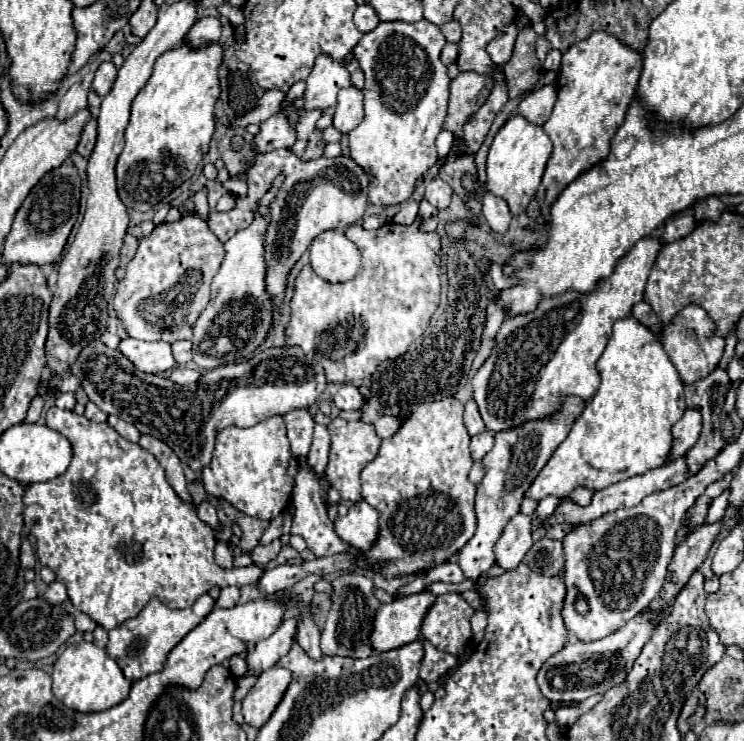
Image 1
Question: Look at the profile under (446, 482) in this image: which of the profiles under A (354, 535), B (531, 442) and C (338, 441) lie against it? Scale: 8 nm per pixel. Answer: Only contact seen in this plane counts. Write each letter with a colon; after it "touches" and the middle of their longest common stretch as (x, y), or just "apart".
A: touches (378, 522)
B: touches (476, 523)
C: touches (365, 466)

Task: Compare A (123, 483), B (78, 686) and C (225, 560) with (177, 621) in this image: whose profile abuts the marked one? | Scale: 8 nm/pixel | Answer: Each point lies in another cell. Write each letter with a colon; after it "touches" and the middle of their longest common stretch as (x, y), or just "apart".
A: touches (163, 603)
B: touches (117, 665)
C: apart

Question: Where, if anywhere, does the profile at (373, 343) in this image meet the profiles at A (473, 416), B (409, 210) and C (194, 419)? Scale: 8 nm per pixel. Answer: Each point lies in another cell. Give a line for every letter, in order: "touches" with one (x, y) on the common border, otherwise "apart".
A: apart
B: touches (402, 224)
C: touches (311, 359)

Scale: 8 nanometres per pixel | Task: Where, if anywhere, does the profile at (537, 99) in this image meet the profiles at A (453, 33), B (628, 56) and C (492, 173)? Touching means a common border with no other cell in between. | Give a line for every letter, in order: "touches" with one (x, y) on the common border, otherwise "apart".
A: apart
B: touches (552, 107)
C: touches (527, 120)

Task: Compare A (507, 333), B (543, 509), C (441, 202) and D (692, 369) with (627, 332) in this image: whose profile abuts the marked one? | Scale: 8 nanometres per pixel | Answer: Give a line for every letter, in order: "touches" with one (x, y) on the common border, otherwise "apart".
A: touches (603, 352)
B: touches (550, 495)
C: apart
D: touches (669, 358)

